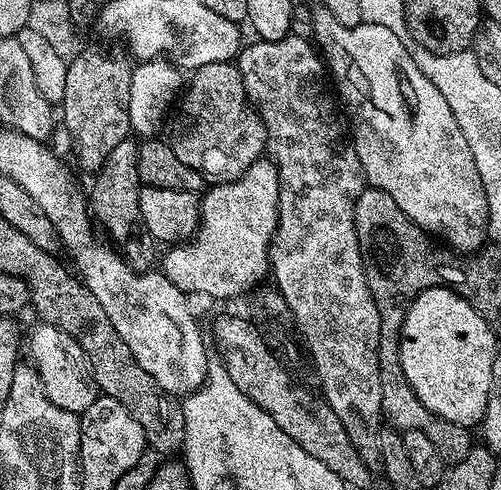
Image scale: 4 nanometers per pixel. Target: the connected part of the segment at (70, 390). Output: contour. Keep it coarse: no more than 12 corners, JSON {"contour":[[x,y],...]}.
{"contour":[[39,321],[25,339],[43,391],[82,413],[97,397],[87,354]]}

